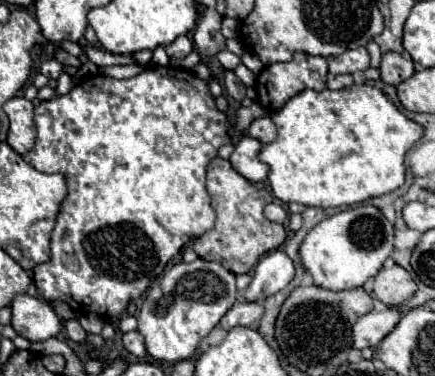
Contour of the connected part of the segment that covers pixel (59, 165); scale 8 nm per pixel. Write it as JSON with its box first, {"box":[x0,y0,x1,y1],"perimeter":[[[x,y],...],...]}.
{"box":[23,66,231,320],"perimeter":[[[149,66],[141,74],[129,80],[93,76],[81,82],[79,86],[75,86],[69,94],[41,102],[35,108],[33,122],[37,128],[35,146],[27,154],[23,154],[23,160],[33,168],[37,168],[39,172],[65,172],[65,182],[67,182],[67,196],[59,204],[55,228],[51,232],[51,256],[47,262],[37,264],[33,268],[33,282],[39,290],[39,296],[45,298],[47,302],[61,300],[67,302],[77,314],[97,314],[103,320],[117,318],[125,312],[131,300],[137,300],[145,292],[145,288],[149,288],[149,284],[163,272],[167,262],[181,252],[183,246],[201,238],[205,232],[209,232],[215,226],[215,210],[211,206],[211,196],[205,188],[205,174],[207,174],[207,164],[217,156],[217,150],[223,144],[231,142],[227,116],[215,108],[215,100],[209,92],[209,84],[199,76],[195,76],[193,72],[177,70],[173,66]]]}

